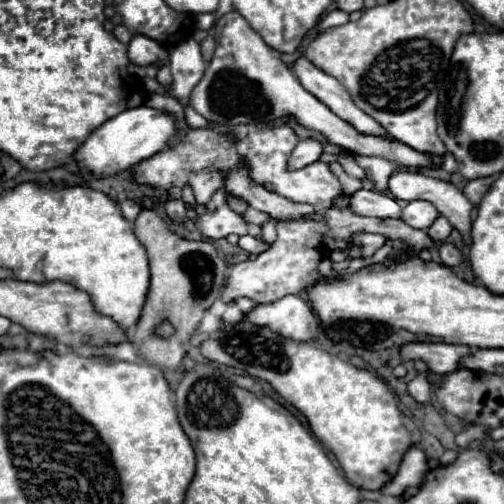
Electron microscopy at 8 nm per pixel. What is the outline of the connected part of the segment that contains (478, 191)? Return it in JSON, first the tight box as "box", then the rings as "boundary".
{"box":[463,177,493,205],"boundary":[[[481,177],[481,179],[473,179],[469,181],[465,187],[463,187],[463,193],[465,197],[473,203],[473,205],[479,205],[487,187],[493,183],[493,177]]]}

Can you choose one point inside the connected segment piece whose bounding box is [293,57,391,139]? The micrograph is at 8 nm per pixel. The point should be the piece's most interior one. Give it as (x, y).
(327, 89)

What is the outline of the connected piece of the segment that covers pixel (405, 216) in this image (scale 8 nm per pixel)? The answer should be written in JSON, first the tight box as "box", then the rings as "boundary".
{"box":[401,201,439,229],"boundary":[[[409,201],[403,211],[401,211],[401,219],[415,227],[415,229],[427,229],[431,227],[431,223],[439,217],[437,209],[429,203],[429,201]]]}

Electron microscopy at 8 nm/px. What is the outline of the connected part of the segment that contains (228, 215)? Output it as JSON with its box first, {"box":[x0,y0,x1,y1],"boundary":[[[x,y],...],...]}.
{"box":[193,195,247,239],"boundary":[[[215,195],[215,199],[207,205],[207,209],[211,213],[199,215],[197,221],[193,223],[201,235],[209,239],[221,239],[231,233],[247,235],[247,223],[235,211],[231,211],[227,203],[223,203],[221,195]]]}

